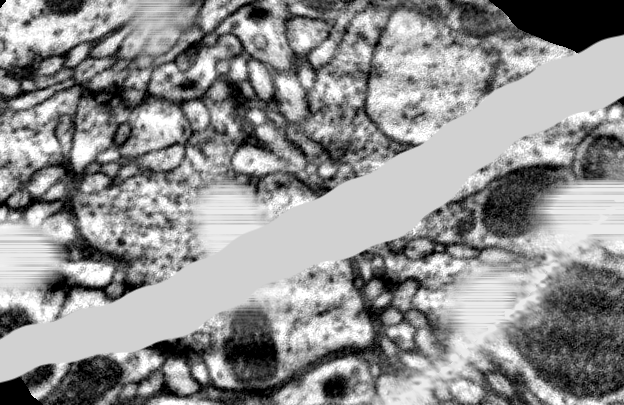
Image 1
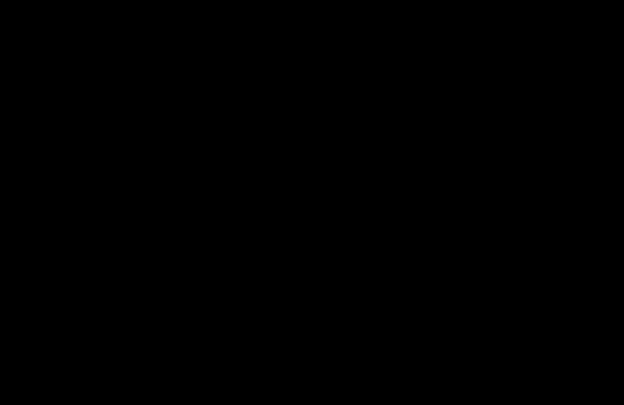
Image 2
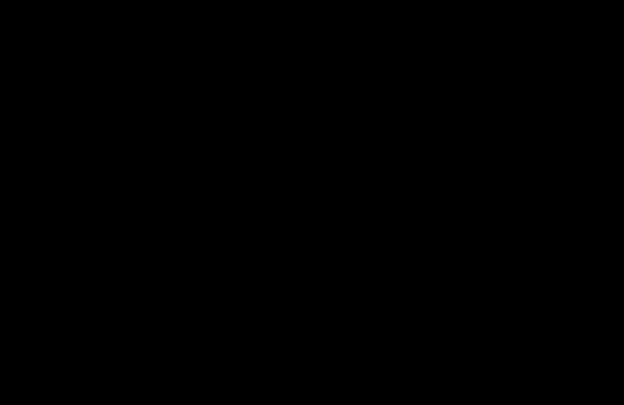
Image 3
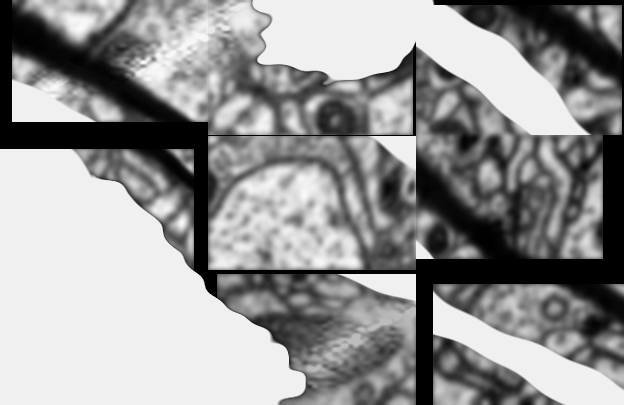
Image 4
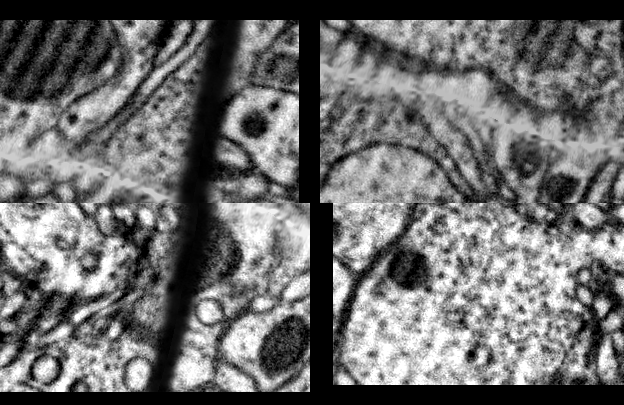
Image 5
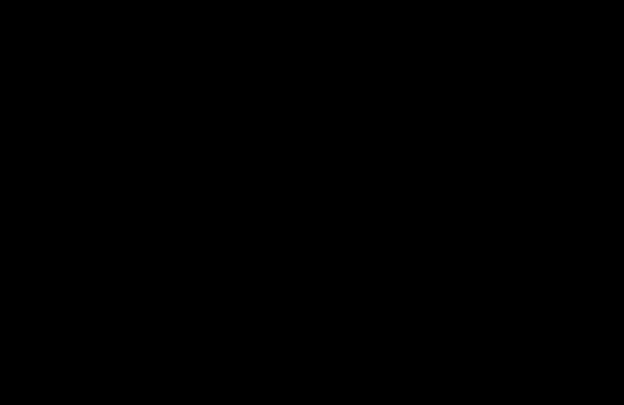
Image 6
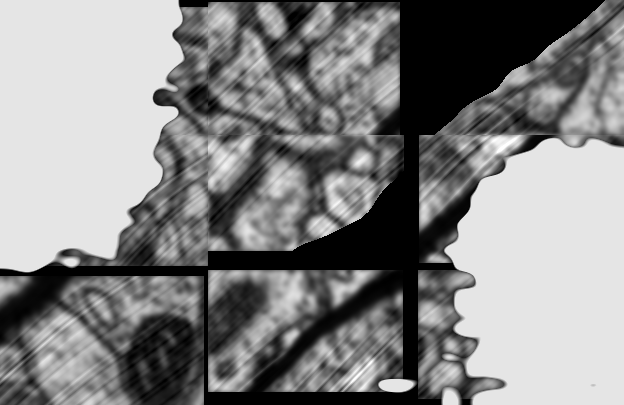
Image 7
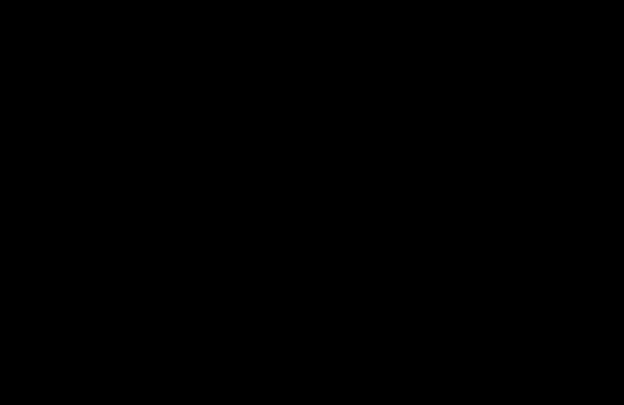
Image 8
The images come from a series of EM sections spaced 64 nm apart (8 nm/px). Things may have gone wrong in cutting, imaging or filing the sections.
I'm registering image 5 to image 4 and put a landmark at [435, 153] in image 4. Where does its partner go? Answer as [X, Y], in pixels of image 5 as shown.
[551, 352]

